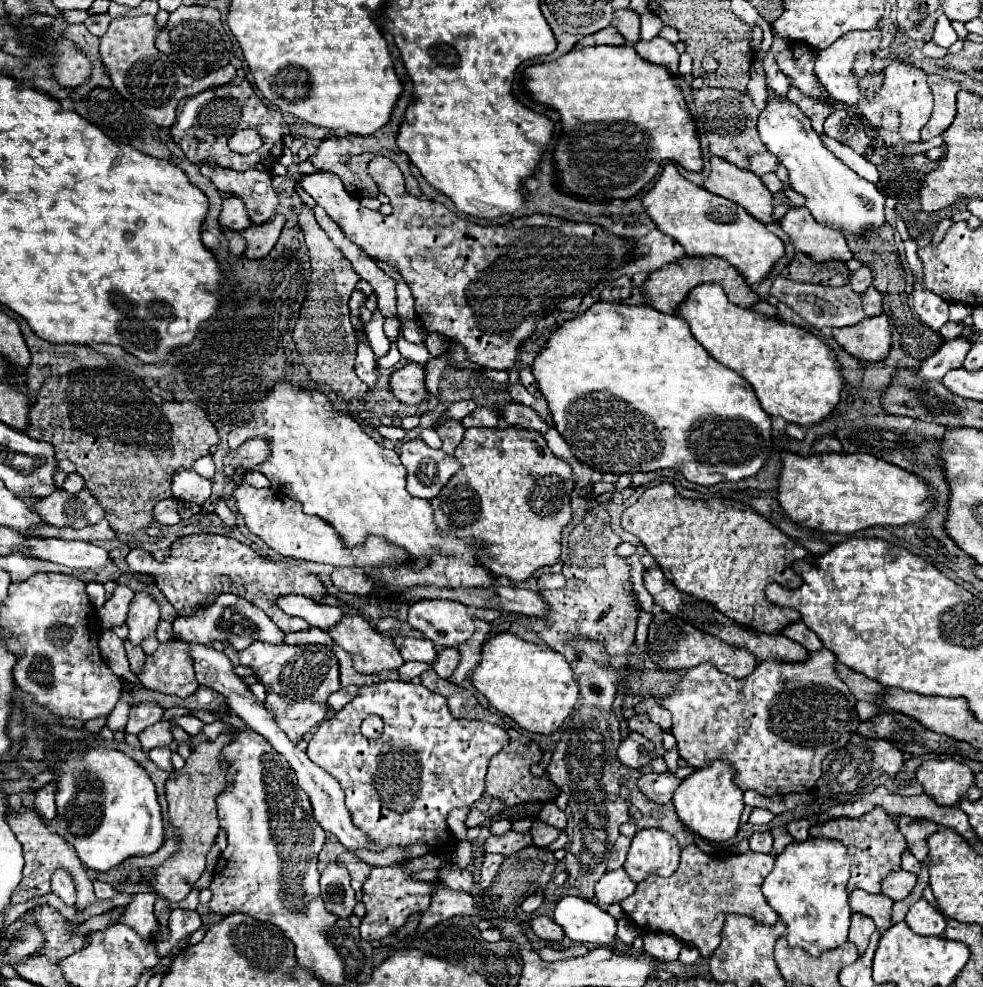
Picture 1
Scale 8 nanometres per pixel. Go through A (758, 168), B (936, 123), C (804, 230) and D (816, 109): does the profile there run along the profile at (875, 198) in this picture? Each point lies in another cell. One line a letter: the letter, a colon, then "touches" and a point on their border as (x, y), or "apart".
A: touches (774, 155)
B: apart
C: touches (821, 223)
D: touches (804, 115)

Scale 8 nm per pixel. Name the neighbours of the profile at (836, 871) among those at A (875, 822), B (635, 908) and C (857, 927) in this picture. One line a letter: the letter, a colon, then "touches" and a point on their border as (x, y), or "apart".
A: touches (847, 854)
B: touches (764, 894)
C: touches (849, 926)

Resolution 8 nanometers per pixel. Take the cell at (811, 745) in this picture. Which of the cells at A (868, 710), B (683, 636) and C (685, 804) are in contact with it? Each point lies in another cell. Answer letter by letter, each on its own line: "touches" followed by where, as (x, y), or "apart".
A: touches (856, 711)
B: touches (720, 670)
C: touches (730, 765)

